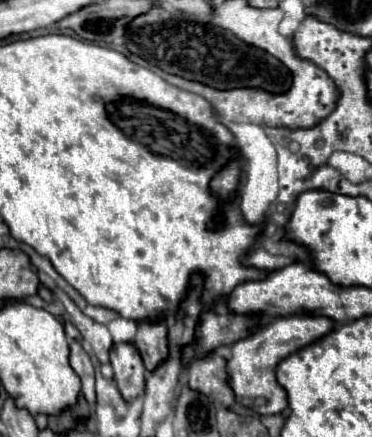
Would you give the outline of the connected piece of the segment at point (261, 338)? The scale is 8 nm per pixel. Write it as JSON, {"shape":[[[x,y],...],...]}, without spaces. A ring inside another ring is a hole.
{"shape":[[[288,316],[288,318],[274,318],[266,326],[260,326],[254,334],[234,342],[230,346],[232,356],[226,362],[228,372],[228,384],[234,390],[236,402],[266,416],[266,414],[278,414],[286,408],[286,392],[276,382],[276,364],[290,356],[294,350],[300,350],[302,346],[308,346],[310,342],[322,338],[322,334],[328,334],[332,330],[332,320],[324,316]]]}

